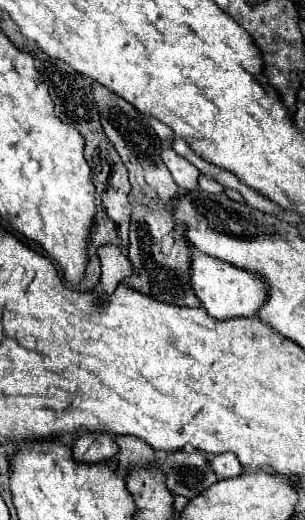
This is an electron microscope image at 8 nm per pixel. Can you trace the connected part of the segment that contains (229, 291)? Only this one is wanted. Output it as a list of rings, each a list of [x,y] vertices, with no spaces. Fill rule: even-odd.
[[[207,255],[191,257],[191,289],[201,301],[201,307],[219,321],[233,317],[253,317],[259,311],[259,305],[263,305],[267,293],[261,277],[255,277],[253,273],[243,273],[243,269],[235,269],[233,265],[215,261],[215,257]]]

